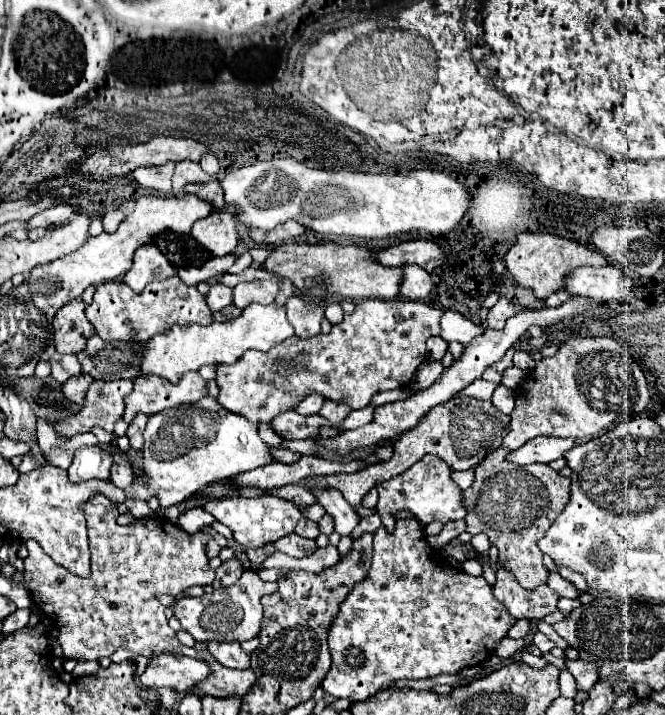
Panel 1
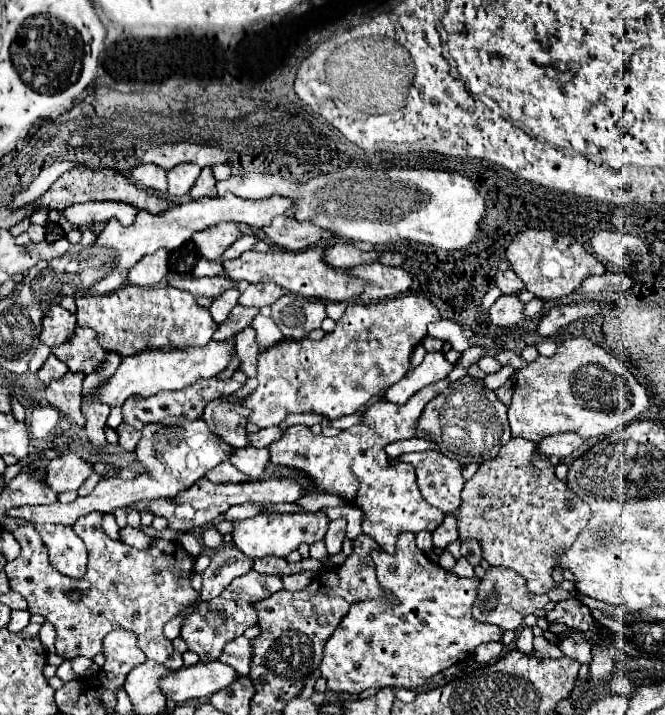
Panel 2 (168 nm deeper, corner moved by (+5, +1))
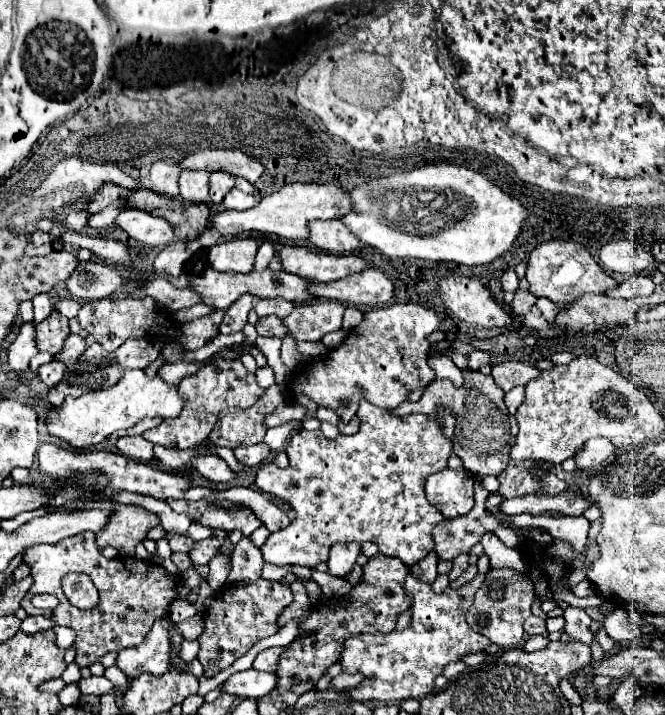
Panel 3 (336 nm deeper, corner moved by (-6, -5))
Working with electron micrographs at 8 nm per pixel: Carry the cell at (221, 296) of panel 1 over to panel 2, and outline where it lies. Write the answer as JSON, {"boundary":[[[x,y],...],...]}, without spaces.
{"boundary":[[[231,288],[231,290],[227,290],[223,296],[215,298],[213,304],[211,304],[211,308],[209,308],[211,318],[213,318],[217,324],[225,322],[227,316],[229,316],[229,312],[237,306],[239,296],[241,296],[241,290],[239,290],[239,288]]]}

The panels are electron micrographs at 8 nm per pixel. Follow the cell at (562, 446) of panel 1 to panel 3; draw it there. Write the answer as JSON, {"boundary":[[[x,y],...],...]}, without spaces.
{"boundary":[[[590,438],[582,450],[576,454],[576,466],[580,470],[588,470],[592,466],[602,464],[608,456],[614,454],[614,446],[612,442],[608,442],[606,438]]]}

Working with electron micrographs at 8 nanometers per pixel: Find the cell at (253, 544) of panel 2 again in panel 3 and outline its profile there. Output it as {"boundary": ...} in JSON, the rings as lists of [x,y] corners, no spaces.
{"boundary":[[[364,400],[364,402],[360,402],[358,416],[360,416],[360,420],[362,420],[360,430],[358,430],[356,434],[352,434],[352,436],[344,436],[344,434],[342,434],[342,436],[338,436],[336,440],[328,440],[320,430],[300,430],[298,434],[294,434],[294,436],[288,440],[288,446],[286,446],[286,454],[288,454],[288,458],[290,458],[288,468],[278,468],[274,462],[270,462],[270,464],[266,464],[266,466],[262,466],[262,468],[258,470],[258,474],[256,474],[256,484],[258,484],[262,490],[266,490],[266,492],[270,492],[270,494],[276,494],[276,496],[280,496],[282,500],[286,500],[286,502],[290,504],[290,508],[294,508],[294,512],[296,512],[294,520],[292,520],[284,530],[272,532],[272,534],[266,538],[266,542],[262,544],[260,550],[262,550],[264,560],[266,560],[268,564],[276,564],[276,566],[294,564],[294,566],[308,566],[308,568],[312,568],[312,566],[316,566],[316,564],[328,560],[328,550],[330,550],[330,546],[336,544],[336,542],[358,542],[358,544],[362,544],[362,542],[370,540],[370,542],[378,544],[378,550],[380,550],[382,554],[400,558],[408,568],[414,566],[416,562],[420,562],[420,560],[432,550],[432,528],[434,528],[438,522],[442,522],[442,514],[426,500],[424,482],[426,482],[426,476],[430,476],[432,472],[438,472],[438,470],[446,468],[448,458],[450,458],[450,444],[452,444],[452,442],[444,436],[444,432],[440,430],[440,426],[438,426],[428,414],[394,416],[394,414],[390,414],[388,410],[376,408],[374,404],[370,404],[370,402]]]}

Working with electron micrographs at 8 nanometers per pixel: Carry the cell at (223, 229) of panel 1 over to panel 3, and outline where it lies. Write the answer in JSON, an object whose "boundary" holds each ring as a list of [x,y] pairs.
{"boundary":[[[230,238],[210,248],[210,266],[218,272],[250,272],[258,242],[254,238]]]}

